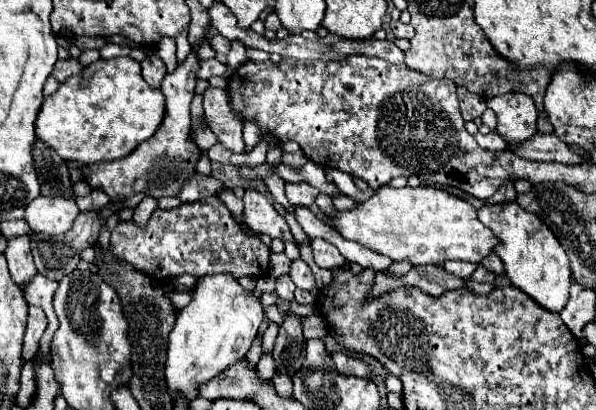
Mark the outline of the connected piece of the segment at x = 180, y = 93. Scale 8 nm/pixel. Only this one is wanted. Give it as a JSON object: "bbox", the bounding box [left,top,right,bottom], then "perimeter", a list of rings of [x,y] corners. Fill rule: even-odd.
{"bbox":[80,54,200,200],"perimeter":[[[190,54],[184,64],[178,64],[174,74],[168,74],[162,80],[162,94],[164,94],[164,120],[158,126],[156,134],[144,140],[132,154],[122,160],[114,162],[96,162],[90,166],[80,168],[82,180],[92,190],[102,190],[108,194],[110,200],[116,198],[130,198],[134,194],[146,194],[156,200],[162,196],[176,196],[184,182],[188,182],[196,174],[196,162],[200,158],[200,148],[190,142],[190,102],[194,96],[196,86],[196,72],[198,72],[198,58]]]}

